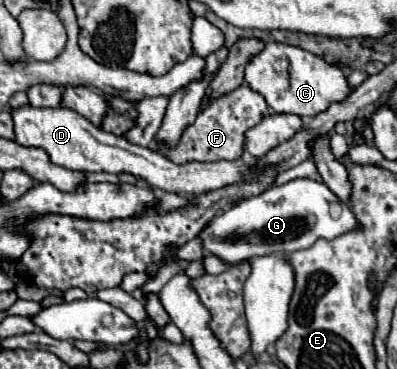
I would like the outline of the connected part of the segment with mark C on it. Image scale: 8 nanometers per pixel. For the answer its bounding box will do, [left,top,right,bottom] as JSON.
[245,43,349,117]

